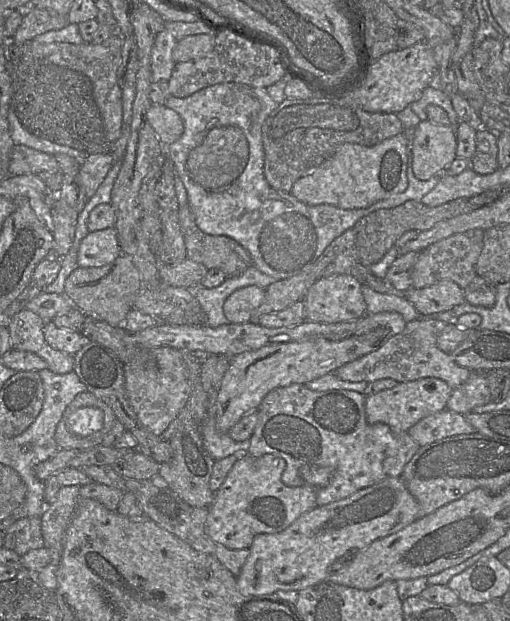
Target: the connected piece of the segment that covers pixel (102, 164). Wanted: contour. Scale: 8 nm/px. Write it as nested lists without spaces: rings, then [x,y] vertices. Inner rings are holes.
[[[111,153],[93,154],[81,161],[79,176],[87,199],[95,194],[113,164]]]

